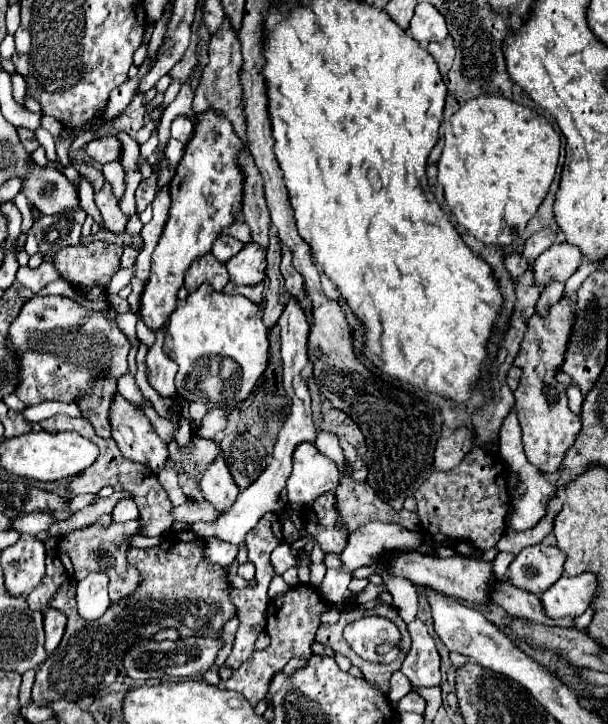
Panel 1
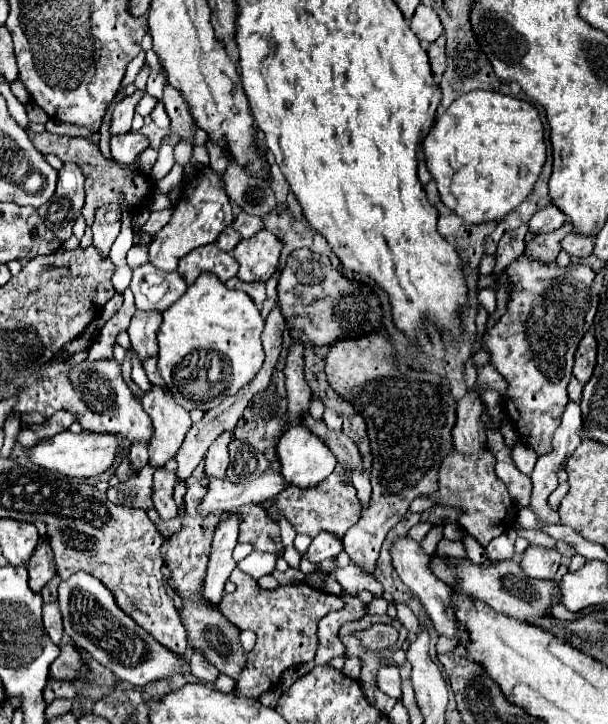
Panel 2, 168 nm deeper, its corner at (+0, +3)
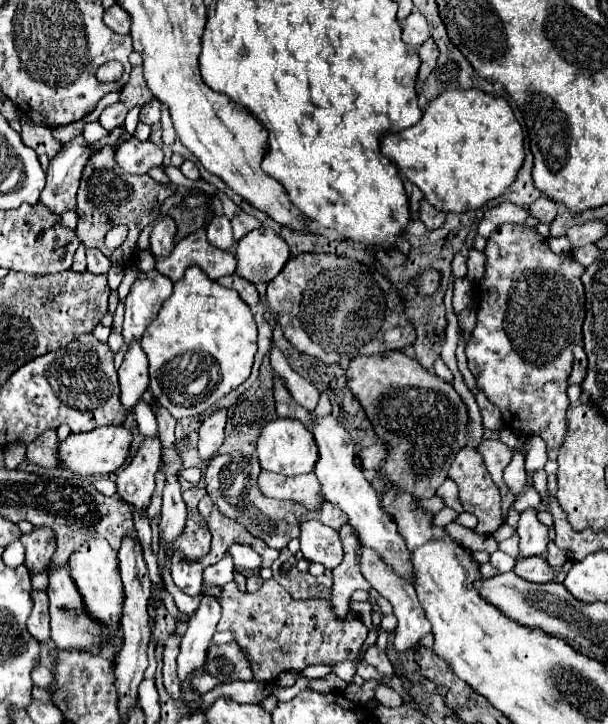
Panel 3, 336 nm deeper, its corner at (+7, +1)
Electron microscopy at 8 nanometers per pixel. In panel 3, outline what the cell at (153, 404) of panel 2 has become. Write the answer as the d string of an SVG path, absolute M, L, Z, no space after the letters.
M160 435L146 437L140 443L132 463L118 473L116 485L120 499L138 509L148 507L148 499L152 497L154 491L154 475L160 469L160 457L162 457Z

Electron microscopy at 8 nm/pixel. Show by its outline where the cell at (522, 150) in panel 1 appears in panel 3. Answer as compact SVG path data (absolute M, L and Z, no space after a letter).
M478 89L444 91L432 103L428 103L420 123L400 133L388 133L382 141L382 153L396 163L404 177L422 189L432 207L444 213L476 211L498 199L516 181L526 157L522 125L516 121L510 103L504 97L494 97Z

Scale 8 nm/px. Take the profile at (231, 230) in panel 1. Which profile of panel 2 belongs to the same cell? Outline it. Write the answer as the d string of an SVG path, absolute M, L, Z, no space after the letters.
M241 211L233 221L233 229L237 229L243 239L249 239L249 237L253 237L255 233L259 233L263 229L263 221L255 215L249 215L249 213Z

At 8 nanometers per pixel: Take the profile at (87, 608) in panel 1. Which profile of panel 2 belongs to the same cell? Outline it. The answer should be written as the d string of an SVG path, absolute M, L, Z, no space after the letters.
M75 573L59 585L59 609L63 615L65 635L71 637L77 649L87 651L95 661L111 669L119 679L143 687L147 683L185 673L189 663L159 645L143 627L127 617L115 603L111 591L89 573Z

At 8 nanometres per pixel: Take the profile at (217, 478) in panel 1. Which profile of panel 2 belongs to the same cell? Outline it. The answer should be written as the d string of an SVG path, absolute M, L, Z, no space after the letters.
M225 431L221 433L207 449L205 455L205 475L213 475L213 477L225 477L225 469L229 463L229 455L227 455L227 445L231 441L233 433Z

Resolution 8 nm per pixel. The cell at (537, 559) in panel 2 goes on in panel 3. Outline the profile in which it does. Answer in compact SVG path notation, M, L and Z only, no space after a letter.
M536 555L518 559L514 573L526 581L532 581L532 583L548 583L556 577L554 569L548 565L548 561L544 557L536 557Z

